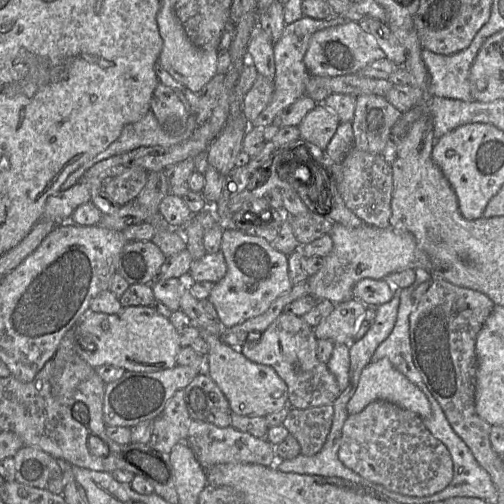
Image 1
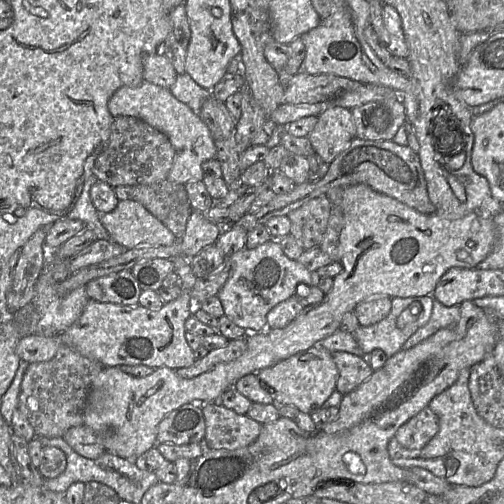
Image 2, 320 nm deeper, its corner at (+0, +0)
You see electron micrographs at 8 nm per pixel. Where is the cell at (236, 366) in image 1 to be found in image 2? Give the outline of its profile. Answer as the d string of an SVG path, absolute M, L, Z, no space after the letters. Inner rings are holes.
M314 345L256 373L262 386L271 394L275 405L293 405L300 412L308 414L324 407L336 389L338 375L332 352L321 345Z

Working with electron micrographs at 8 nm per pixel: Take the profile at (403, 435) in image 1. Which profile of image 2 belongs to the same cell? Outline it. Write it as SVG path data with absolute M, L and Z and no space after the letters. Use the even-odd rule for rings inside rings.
M425 407L399 427L394 438L404 448L415 450L424 447L439 431L439 419Z

